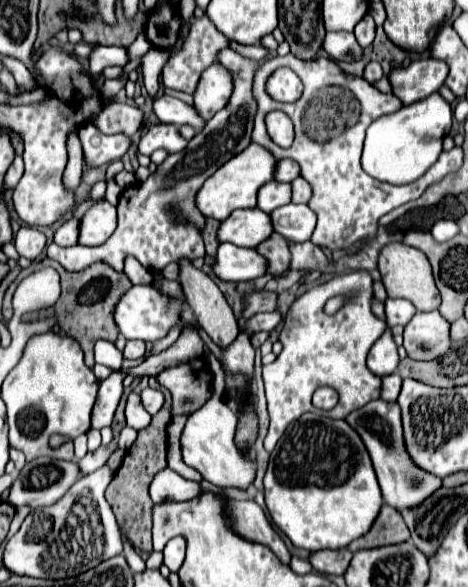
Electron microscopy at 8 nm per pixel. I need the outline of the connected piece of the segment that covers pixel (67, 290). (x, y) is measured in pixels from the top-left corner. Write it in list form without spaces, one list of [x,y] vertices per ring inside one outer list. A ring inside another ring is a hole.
[[[47,257],[41,261],[35,261],[27,271],[23,271],[19,275],[19,279],[29,275],[31,271],[37,271],[43,267],[53,267],[61,275],[61,297],[55,303],[53,313],[59,317],[59,327],[61,329],[65,327],[65,335],[73,337],[81,345],[81,349],[85,353],[85,363],[87,363],[87,367],[91,367],[95,341],[97,339],[107,339],[107,341],[117,339],[119,329],[115,327],[115,319],[113,319],[115,303],[119,303],[119,299],[133,287],[133,283],[125,273],[119,273],[113,267],[107,267],[107,263],[93,263],[79,273],[69,273],[57,261],[51,261]]]

